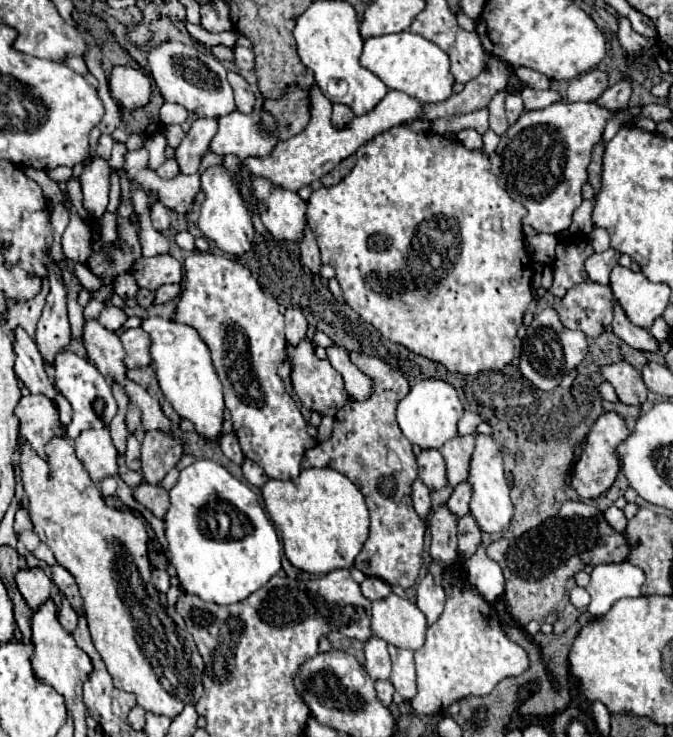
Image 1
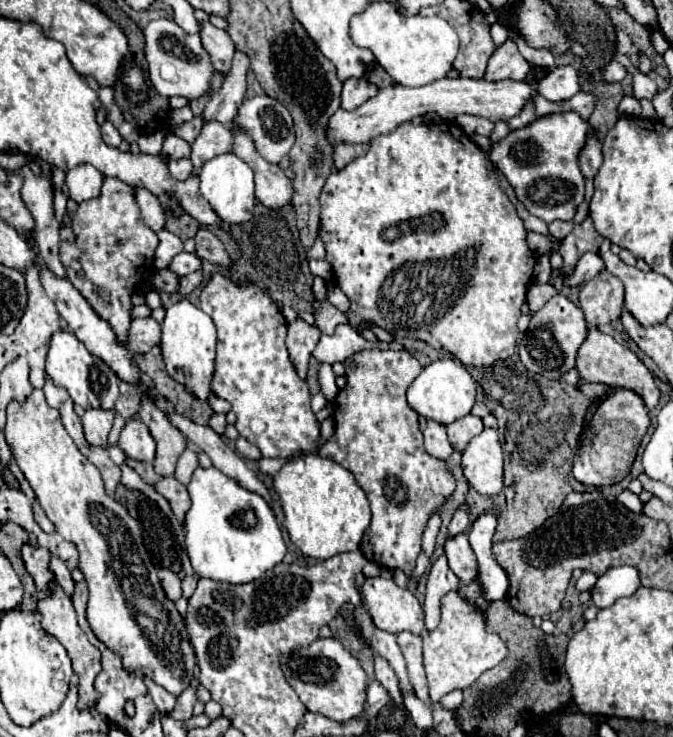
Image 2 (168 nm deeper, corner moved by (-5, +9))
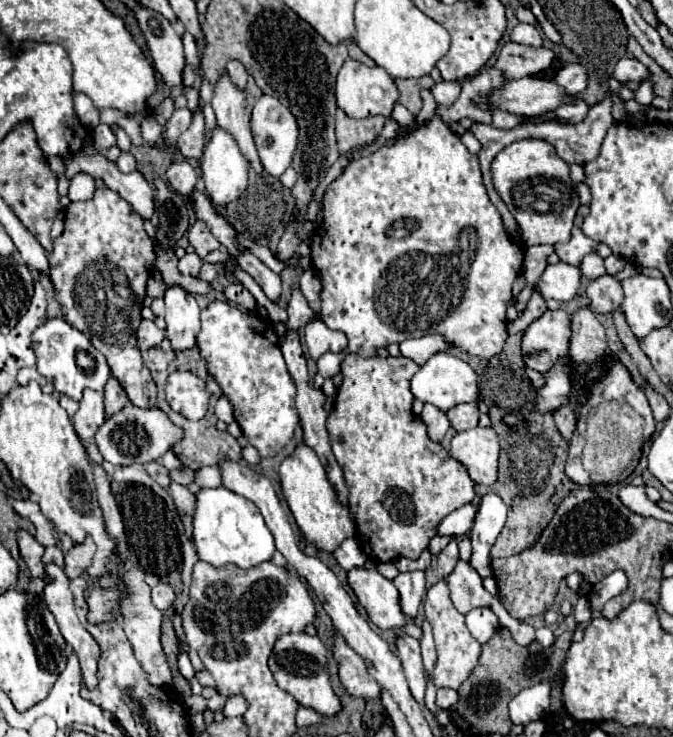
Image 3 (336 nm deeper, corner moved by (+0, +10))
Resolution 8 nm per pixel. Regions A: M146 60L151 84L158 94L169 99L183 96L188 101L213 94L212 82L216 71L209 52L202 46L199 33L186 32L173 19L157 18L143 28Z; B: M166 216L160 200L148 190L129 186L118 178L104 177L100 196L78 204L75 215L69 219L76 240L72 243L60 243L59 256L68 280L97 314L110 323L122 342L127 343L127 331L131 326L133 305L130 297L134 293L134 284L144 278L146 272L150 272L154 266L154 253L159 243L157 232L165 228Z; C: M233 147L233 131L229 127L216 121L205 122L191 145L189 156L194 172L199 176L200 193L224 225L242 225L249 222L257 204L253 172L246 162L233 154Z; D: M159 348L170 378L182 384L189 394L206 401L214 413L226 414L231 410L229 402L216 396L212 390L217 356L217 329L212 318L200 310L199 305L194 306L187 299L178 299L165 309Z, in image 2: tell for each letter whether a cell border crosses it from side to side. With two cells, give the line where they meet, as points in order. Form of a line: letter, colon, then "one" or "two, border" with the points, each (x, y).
A: one
B: two, border (135, 188), (134, 196), (141, 219), (156, 232)
C: two, border (232, 153), (215, 155), (200, 168), (198, 173)
D: one

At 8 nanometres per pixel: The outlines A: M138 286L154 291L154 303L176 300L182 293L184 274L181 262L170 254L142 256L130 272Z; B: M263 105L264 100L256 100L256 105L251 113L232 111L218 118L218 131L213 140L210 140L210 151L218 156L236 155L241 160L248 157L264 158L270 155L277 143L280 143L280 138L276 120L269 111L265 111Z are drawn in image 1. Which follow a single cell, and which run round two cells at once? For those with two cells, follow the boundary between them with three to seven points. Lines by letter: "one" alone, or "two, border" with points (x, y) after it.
A: two, border (182, 284), (165, 283), (154, 292)
B: one

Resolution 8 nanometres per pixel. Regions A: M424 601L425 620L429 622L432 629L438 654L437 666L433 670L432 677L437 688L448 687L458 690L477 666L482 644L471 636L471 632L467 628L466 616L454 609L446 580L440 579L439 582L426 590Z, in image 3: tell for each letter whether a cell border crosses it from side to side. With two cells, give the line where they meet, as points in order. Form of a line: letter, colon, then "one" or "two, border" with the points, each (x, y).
A: one

